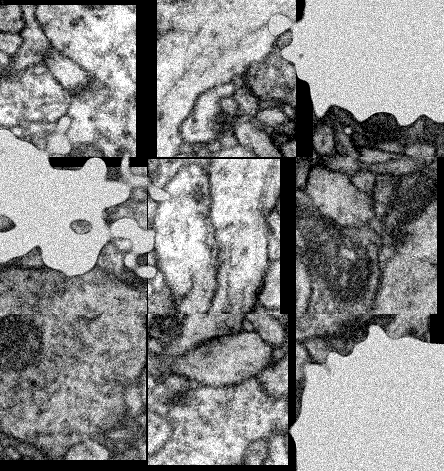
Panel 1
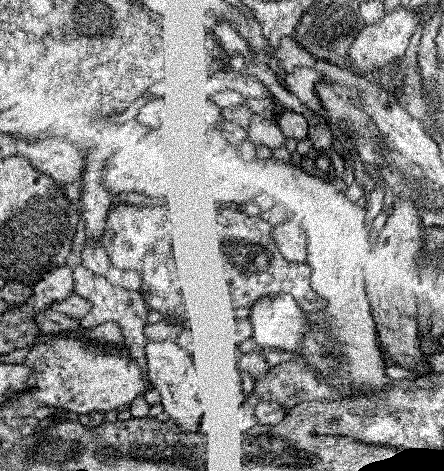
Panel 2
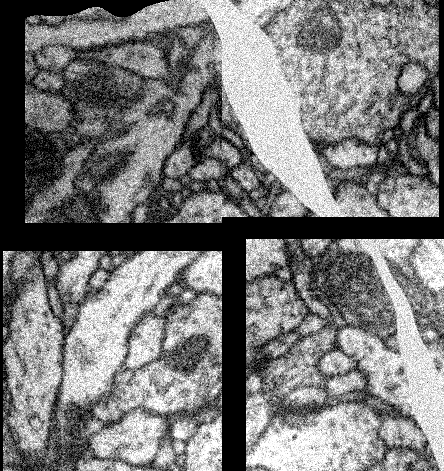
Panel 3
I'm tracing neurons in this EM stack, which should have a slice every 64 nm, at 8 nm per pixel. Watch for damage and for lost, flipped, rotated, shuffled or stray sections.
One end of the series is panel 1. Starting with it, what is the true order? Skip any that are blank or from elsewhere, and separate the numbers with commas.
1, 3, 2

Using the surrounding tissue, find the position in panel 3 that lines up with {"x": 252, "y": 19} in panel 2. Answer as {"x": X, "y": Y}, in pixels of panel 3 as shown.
{"x": 196, "y": 69}

